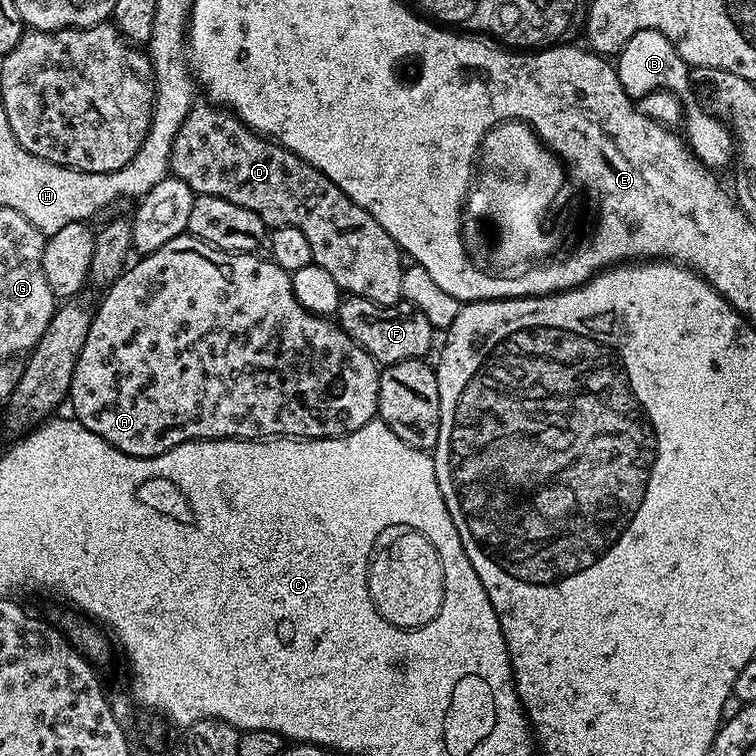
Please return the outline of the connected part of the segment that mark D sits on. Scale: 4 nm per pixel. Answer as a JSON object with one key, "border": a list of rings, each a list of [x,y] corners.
{"border":[[[211,102],[203,103],[193,103],[174,138],[170,154],[171,175],[186,182],[196,196],[226,198],[226,202],[234,202],[234,206],[246,206],[246,210],[254,210],[254,214],[258,214],[258,218],[262,218],[269,229],[294,226],[302,230],[302,234],[306,234],[306,239],[310,241],[312,263],[322,266],[322,270],[334,278],[341,293],[361,296],[385,306],[401,303],[402,274],[406,264],[394,238],[390,238],[390,234],[378,226],[378,218],[362,210],[362,206],[358,206],[338,185],[330,182],[322,170],[310,166],[298,158],[298,154],[286,150],[275,140],[253,132],[235,112]]]}

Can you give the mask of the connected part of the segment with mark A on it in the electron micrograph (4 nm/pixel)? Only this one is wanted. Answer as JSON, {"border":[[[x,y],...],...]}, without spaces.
{"border":[[[183,234],[170,239],[152,253],[141,255],[136,265],[133,263],[125,267],[124,273],[103,293],[104,301],[95,305],[90,334],[86,334],[86,346],[82,346],[78,366],[74,366],[70,405],[71,415],[77,422],[126,454],[157,456],[188,440],[321,440],[331,436],[349,436],[354,430],[366,426],[366,422],[377,419],[381,365],[369,352],[362,350],[354,338],[347,336],[339,323],[306,311],[298,298],[294,298],[290,273],[282,270],[282,266],[275,264],[271,258],[261,256],[250,252],[224,252]]]}

